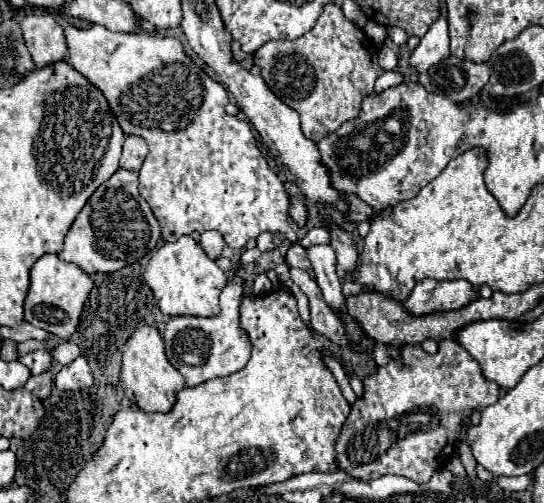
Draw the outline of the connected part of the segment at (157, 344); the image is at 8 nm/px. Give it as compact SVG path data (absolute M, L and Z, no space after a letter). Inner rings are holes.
M139 322L133 328L133 334L123 346L123 362L121 362L121 386L125 396L135 402L145 412L169 412L175 402L175 392L185 388L183 376L169 364L163 348L163 338L157 326L149 326L147 322Z

